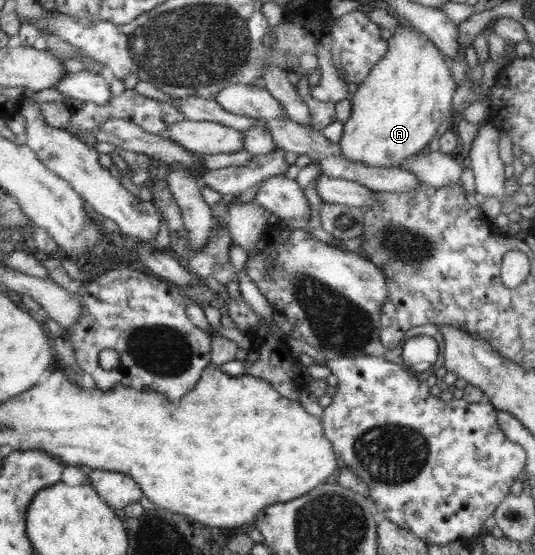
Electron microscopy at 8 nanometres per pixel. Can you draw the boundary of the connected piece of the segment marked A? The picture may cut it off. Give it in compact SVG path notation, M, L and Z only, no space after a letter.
M404 25L387 40L387 52L355 86L350 115L337 142L341 156L365 166L401 166L405 158L426 151L439 124L453 115L455 83L437 48L418 31Z

